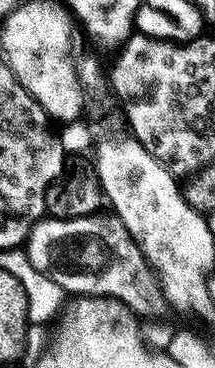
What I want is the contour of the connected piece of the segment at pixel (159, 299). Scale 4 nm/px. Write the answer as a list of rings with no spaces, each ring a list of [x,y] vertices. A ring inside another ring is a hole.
[[[113,214],[102,215],[81,216],[71,220],[53,218],[39,220],[38,225],[30,231],[30,238],[24,245],[26,257],[32,262],[32,266],[36,266],[36,270],[40,270],[48,279],[60,285],[63,293],[75,292],[73,295],[78,298],[118,300],[139,317],[160,315],[164,297],[162,285],[158,283],[154,269],[150,267],[145,254],[138,249],[138,244],[130,236],[128,229],[122,225],[122,221]]]

